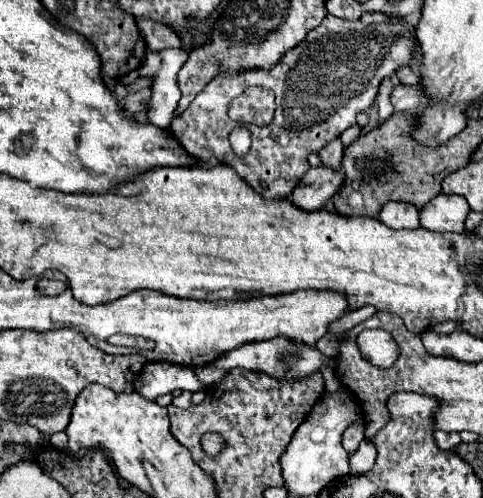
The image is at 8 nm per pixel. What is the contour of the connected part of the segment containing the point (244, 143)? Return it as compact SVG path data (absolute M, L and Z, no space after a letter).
M238 128L230 134L230 140L238 140L238 156L244 158L250 152L250 132L246 128Z

